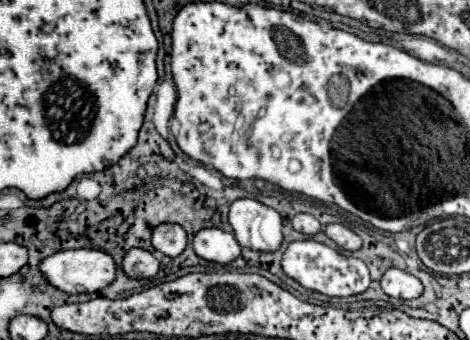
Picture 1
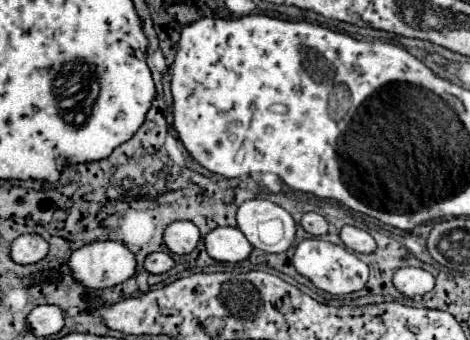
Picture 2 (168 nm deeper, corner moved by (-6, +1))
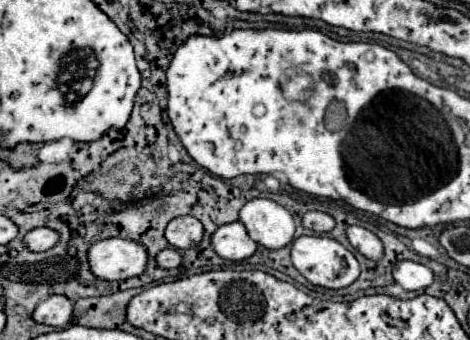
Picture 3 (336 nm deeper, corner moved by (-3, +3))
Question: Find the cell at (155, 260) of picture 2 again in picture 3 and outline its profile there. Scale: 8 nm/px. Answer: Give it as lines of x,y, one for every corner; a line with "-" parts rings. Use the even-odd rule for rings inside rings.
163,249
157,255
157,265
161,269
175,269
175,267
181,265
181,255
175,249

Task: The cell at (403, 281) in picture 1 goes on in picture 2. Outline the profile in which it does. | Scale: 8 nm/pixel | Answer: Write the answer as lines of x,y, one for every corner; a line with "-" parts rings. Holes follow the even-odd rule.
402,267
394,273
394,287
406,297
416,297
434,289
434,277
426,269

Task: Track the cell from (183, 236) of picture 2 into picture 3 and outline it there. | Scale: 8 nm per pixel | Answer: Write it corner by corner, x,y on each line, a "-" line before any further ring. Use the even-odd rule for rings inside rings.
191,215
177,217
173,219
167,229
165,229
165,239
175,247
175,249
189,249
197,247
203,237
203,225

